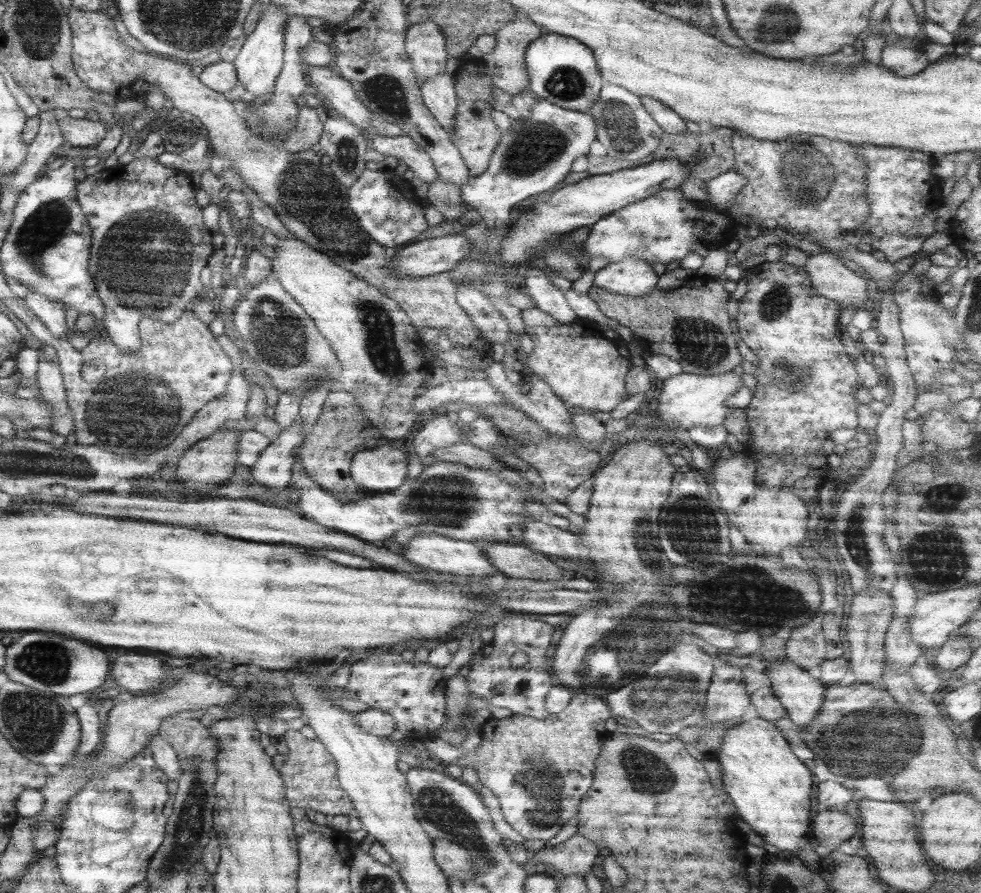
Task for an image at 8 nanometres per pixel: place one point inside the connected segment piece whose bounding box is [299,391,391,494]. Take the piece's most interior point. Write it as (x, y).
(341, 430)

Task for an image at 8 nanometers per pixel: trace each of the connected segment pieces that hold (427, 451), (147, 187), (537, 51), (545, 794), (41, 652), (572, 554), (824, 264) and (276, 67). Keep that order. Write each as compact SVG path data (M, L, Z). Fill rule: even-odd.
M436 414L434 419L422 426L417 426L415 431L415 437L412 440L414 452L419 456L424 467L436 464L437 458L433 455L435 450L463 442L460 426L448 421L446 414Z
M142 157L126 165L116 186L110 178L92 186L90 177L76 185L77 201L91 230L88 270L105 306L105 338L120 351L134 353L140 347L138 322L142 318L176 322L190 302L206 294L200 271L215 252L213 233L205 227L202 208L194 198L196 176ZM92 198L98 198L94 208Z
M545 32L533 40L525 52L528 92L566 110L589 111L604 83L594 55L588 46L575 38Z
M576 692L564 710L542 720L519 714L502 719L490 718L480 727L481 743L462 756L462 768L474 766L478 770L480 782L499 800L502 814L512 829L526 841L543 840L547 843L566 822L577 816L582 797L591 787L601 746L612 735L604 727L607 718L610 718L610 710L604 700Z
M32 632L7 646L4 672L9 680L27 686L33 691L52 691L70 697L100 688L110 671L108 656L80 640L62 638L59 634Z
M530 522L524 528L524 544L532 550L544 554L544 556L556 556L556 558L578 558L584 556L584 548L580 544L580 538L572 532L554 528L544 522Z
M832 253L812 254L806 259L803 269L808 273L811 285L818 296L837 302L844 308L857 310L870 306L866 279L850 270L850 267L847 267L836 255Z
M270 6L257 22L254 31L246 37L240 52L233 60L237 72L237 81L244 86L249 96L264 96L273 92L276 79L283 67L284 29L288 18L282 7Z

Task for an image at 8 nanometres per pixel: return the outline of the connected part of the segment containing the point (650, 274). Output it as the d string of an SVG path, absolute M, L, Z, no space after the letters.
M636 257L606 265L594 274L593 285L629 297L641 297L655 288L659 276L654 269Z

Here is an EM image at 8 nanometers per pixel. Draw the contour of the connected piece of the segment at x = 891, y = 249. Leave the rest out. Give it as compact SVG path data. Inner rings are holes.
M858 145L865 166L870 212L863 227L852 232L884 252L891 263L920 252L926 238L935 234L937 208L942 204L941 182L934 174L937 159L917 150L895 146Z

